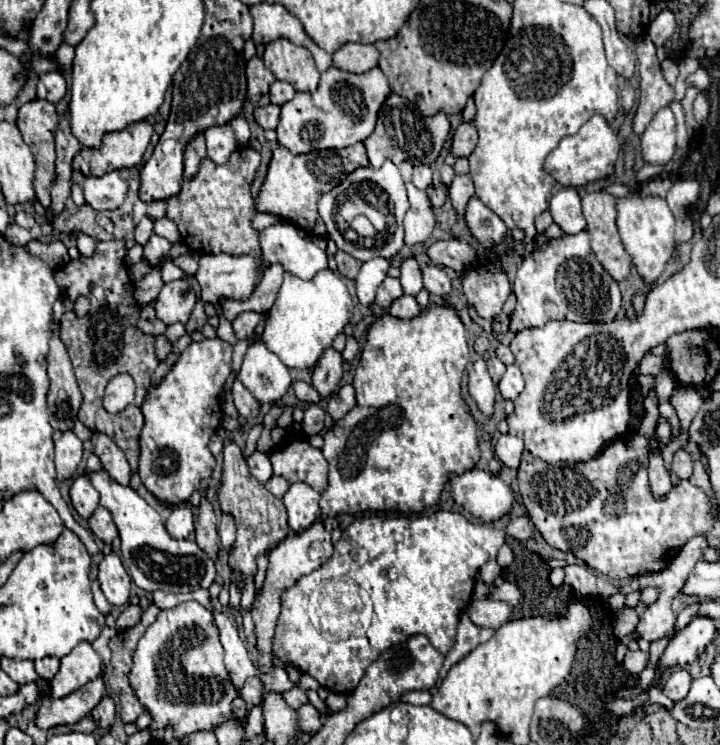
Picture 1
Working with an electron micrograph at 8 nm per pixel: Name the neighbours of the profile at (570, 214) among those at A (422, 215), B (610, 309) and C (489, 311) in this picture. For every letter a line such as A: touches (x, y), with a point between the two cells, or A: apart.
A: apart
B: touches (575, 233)
C: apart

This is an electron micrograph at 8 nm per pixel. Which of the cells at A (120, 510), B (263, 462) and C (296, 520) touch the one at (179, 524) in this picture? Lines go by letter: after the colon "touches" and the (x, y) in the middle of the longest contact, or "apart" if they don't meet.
A: touches (171, 535)
B: apart
C: apart

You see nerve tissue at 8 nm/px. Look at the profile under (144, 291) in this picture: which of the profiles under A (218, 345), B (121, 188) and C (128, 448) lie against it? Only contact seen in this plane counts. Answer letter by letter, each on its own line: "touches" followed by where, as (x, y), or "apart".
A: apart
B: apart
C: touches (134, 296)

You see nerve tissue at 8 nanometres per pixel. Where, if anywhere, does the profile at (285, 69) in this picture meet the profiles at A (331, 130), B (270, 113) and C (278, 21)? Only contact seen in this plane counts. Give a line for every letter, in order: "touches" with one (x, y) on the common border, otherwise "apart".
A: touches (314, 90)
B: apart
C: touches (298, 45)

